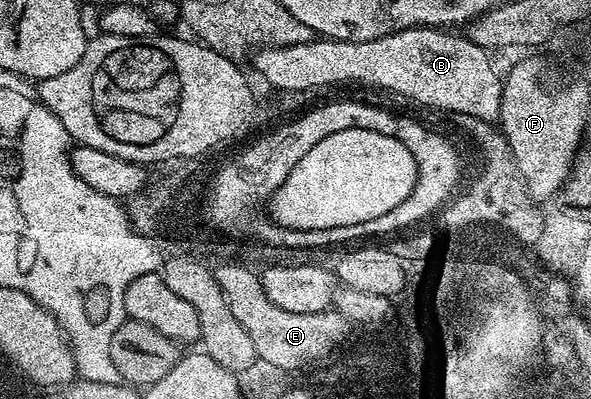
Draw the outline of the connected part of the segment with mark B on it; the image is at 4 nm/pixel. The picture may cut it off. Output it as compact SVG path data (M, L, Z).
M405 27L392 31L388 35L378 37L374 41L342 41L341 39L325 39L323 37L313 37L308 43L295 43L289 47L266 47L255 52L256 55L256 71L269 83L272 89L276 91L286 90L313 90L318 87L332 87L335 83L348 83L353 79L356 83L369 83L372 87L381 87L384 91L393 91L396 95L405 95L408 99L413 99L416 103L429 103L432 107L441 107L444 111L457 111L457 116L473 115L476 118L489 121L499 120L500 117L500 95L502 79L496 76L496 71L492 68L492 63L488 60L489 52L485 48L480 47L473 39L465 37L463 34L452 35L451 30L437 29L434 27Z

